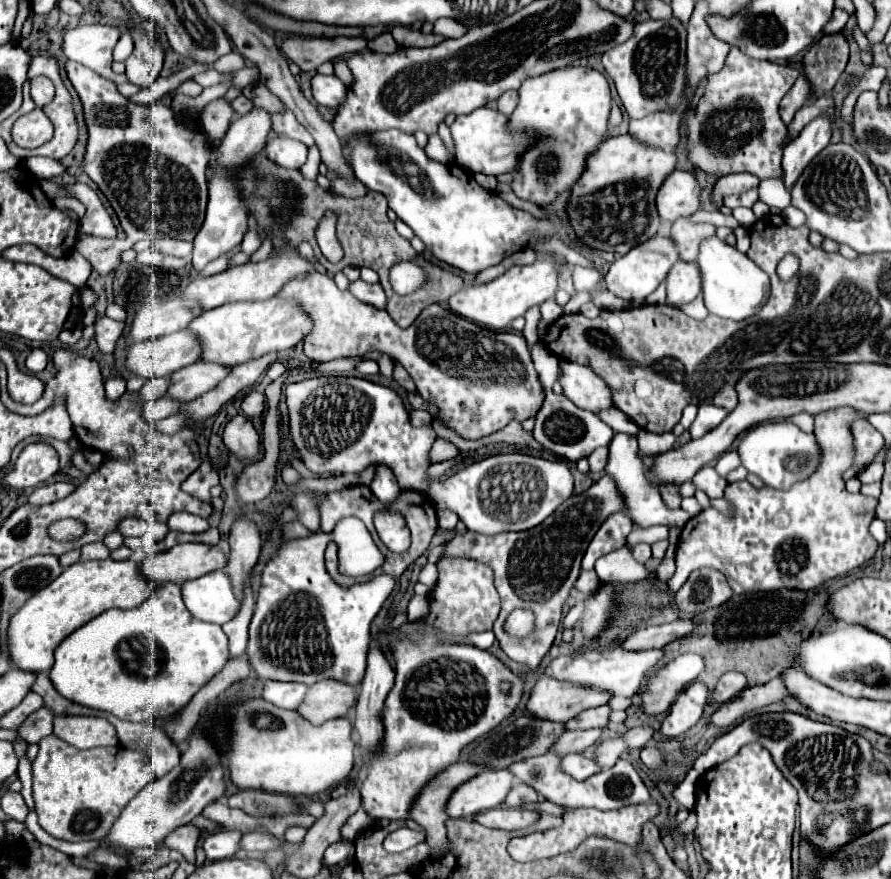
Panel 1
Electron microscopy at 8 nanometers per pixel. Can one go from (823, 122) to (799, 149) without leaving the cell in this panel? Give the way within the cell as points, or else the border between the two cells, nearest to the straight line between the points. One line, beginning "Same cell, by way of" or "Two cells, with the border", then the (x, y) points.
Same cell, by way of (812, 129)

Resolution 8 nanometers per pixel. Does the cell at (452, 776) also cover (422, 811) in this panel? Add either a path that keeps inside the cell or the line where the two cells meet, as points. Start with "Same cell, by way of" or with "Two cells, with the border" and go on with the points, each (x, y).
Same cell, by way of (435, 796)

